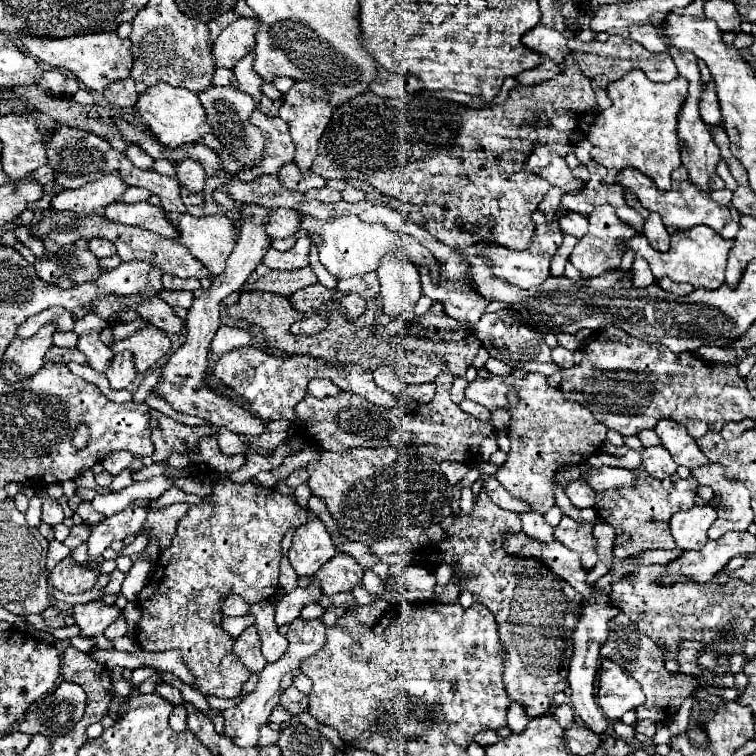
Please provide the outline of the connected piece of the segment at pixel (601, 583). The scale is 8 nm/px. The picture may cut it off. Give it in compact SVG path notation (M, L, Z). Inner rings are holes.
M616 564L606 576L602 576L594 588L598 592L598 600L594 604L590 602L584 602L584 608L582 608L582 616L580 616L580 622L576 624L574 628L574 634L572 634L572 640L574 640L574 654L570 656L570 672L568 672L568 682L570 682L570 688L572 688L572 708L574 712L580 716L580 720L586 724L586 728L590 728L594 734L602 736L608 728L608 720L604 716L600 716L600 708L598 708L598 702L596 702L596 694L594 694L594 682L596 682L596 674L598 674L598 666L600 666L600 644L606 642L606 632L608 632L608 620L614 618L618 614L618 608L614 608L610 604L610 582L614 580L620 580L620 576L626 576L630 574L630 570L634 570L634 566L622 566L622 564Z

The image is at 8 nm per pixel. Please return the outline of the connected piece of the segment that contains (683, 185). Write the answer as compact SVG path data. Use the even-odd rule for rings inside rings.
M626 168L620 176L618 176L618 182L632 190L638 200L642 202L644 208L648 208L650 212L658 212L662 216L662 222L666 226L672 226L672 228L680 228L680 230L690 230L694 226L710 226L714 228L716 232L720 232L728 222L730 222L730 210L728 206L720 206L712 200L710 192L704 192L700 190L696 184L692 182L672 182L672 188L670 190L658 190L656 184L650 180L650 176L638 172L636 168Z

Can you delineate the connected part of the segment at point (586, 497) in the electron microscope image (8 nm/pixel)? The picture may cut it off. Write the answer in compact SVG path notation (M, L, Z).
M572 480L566 486L566 496L576 508L590 508L594 506L594 490L584 480Z

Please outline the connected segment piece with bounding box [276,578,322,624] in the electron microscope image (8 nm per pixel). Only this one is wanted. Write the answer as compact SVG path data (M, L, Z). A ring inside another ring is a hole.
M312 578L308 588L294 588L290 590L284 600L276 604L276 624L290 624L294 618L300 616L302 608L308 604L318 604L322 598L322 588L318 578Z

